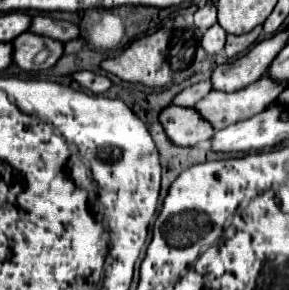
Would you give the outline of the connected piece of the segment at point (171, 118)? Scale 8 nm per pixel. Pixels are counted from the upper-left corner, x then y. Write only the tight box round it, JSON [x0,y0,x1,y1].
[160,106,214,146]

